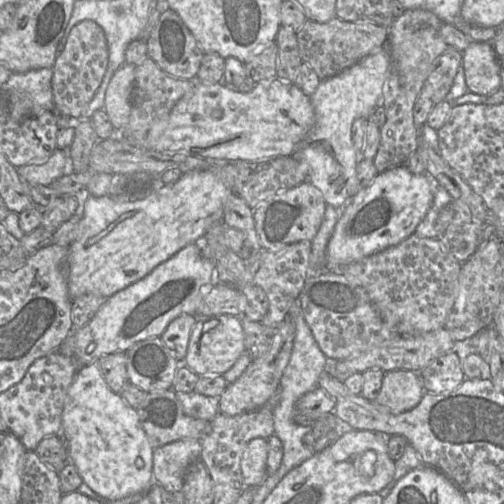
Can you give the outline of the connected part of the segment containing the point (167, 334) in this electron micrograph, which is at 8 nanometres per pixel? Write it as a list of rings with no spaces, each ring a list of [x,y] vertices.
[[[182,314],[160,335],[165,346],[179,362],[186,356],[190,334],[197,321],[194,314]]]

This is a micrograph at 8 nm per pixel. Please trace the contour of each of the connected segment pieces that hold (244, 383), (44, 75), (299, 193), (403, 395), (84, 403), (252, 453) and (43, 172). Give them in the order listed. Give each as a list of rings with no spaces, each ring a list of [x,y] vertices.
[[[287,317],[274,330],[269,350],[257,359],[252,359],[243,374],[234,382],[229,383],[219,396],[219,412],[223,415],[236,416],[264,406],[277,391],[280,379],[289,362],[296,327],[294,321]]]
[[[39,68],[10,76],[1,92],[13,119],[23,120],[55,108],[52,77],[52,68]]]
[[[307,180],[261,201],[254,208],[253,217],[262,248],[280,250],[300,241],[311,241],[320,228],[325,211],[323,194]]]
[[[396,370],[385,372],[380,392],[373,402],[400,414],[416,407],[425,393],[418,373]]]
[[[97,361],[79,369],[66,393],[61,435],[67,443],[71,463],[77,468],[83,483],[99,496],[115,501],[152,486],[154,448],[141,426],[137,410],[127,405],[118,393],[108,387]]]
[[[254,438],[248,442],[241,456],[244,486],[257,487],[266,477],[267,439]]]
[[[56,148],[44,163],[18,167],[18,174],[24,182],[51,186],[54,181],[67,173],[68,152],[68,150]]]

